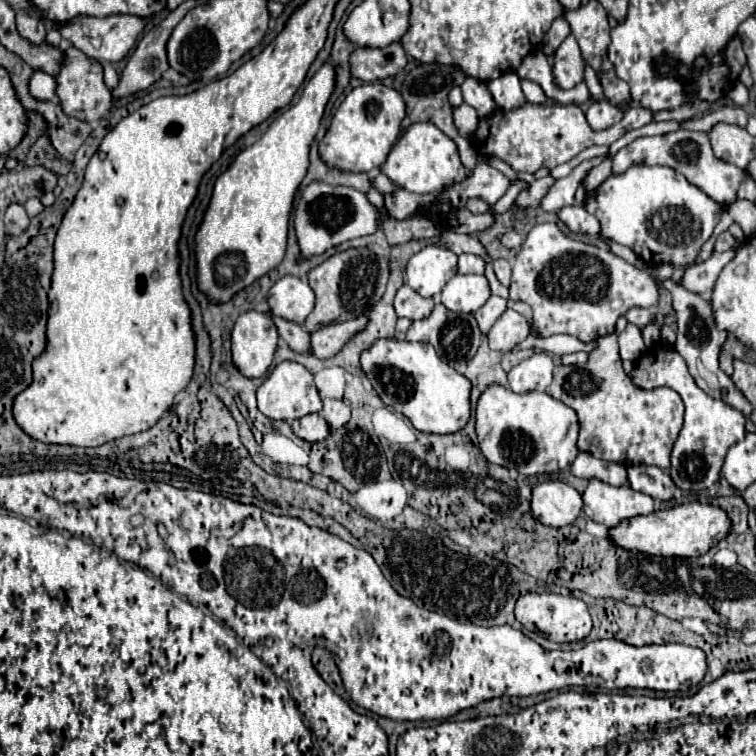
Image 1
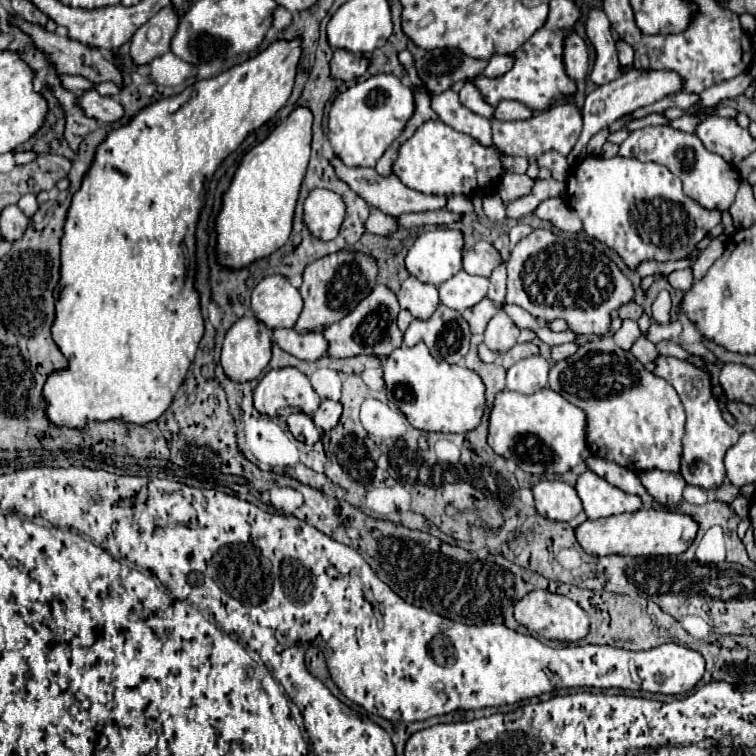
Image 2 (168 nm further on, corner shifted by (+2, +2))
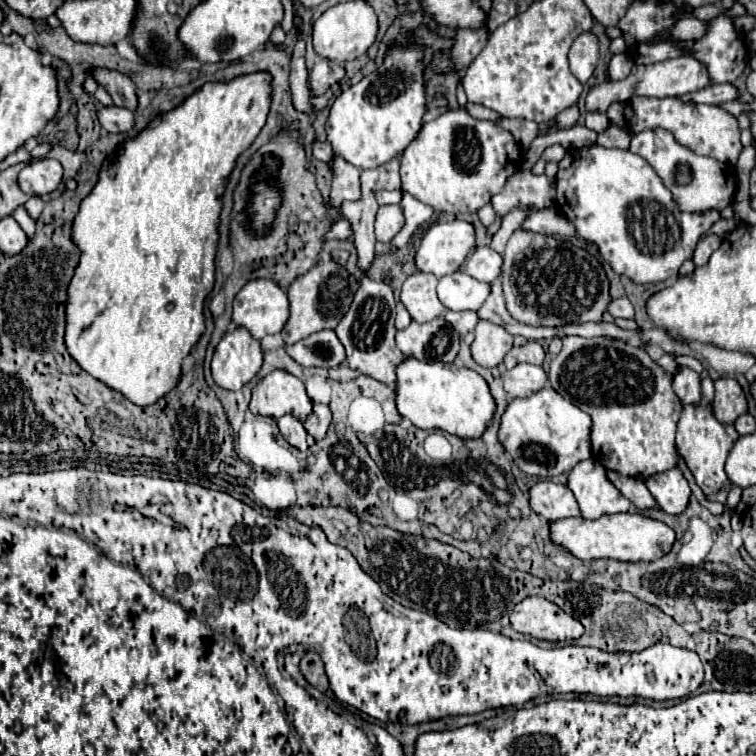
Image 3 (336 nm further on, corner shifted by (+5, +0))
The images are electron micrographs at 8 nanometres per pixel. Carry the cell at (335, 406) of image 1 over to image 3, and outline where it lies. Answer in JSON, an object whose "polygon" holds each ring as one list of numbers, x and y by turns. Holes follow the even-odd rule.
{"polygon":[[313,404,313,412,307,416,307,420,303,422,305,430,315,438,315,440,321,440,327,432,331,424,331,410,329,406,325,404]]}

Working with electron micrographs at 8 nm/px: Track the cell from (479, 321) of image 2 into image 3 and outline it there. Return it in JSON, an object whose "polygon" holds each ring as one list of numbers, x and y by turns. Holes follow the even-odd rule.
{"polygon":[[447,310,443,318,445,318,461,336,465,336,467,332,471,332,471,330,475,328,475,324,479,322,477,312,453,312,453,310]]}

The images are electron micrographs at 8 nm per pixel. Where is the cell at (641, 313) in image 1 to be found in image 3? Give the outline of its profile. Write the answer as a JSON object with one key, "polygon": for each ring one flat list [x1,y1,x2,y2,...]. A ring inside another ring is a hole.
{"polygon":[[627,298,611,300,609,306,607,306,607,312,613,318,633,318,633,306,631,306,631,302]]}

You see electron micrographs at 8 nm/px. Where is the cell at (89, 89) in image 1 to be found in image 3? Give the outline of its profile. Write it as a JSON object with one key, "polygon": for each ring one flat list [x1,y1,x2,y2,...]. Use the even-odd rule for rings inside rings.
{"polygon":[[119,106,103,108,103,112,99,112,99,122,111,134,115,134,115,132,129,132,135,126,133,112,125,110,125,108,119,108]]}

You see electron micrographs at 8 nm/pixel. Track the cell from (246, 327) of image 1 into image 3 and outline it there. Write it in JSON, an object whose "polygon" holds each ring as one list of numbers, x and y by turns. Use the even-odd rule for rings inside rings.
{"polygon":[[233,328,215,348,211,372,221,388,235,392,257,376,261,364,263,352,259,340,255,340,245,328]]}

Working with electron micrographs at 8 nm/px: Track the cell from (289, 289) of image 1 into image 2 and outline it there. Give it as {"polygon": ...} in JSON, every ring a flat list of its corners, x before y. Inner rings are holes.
{"polygon":[[266,276,252,292,252,310,270,330,294,328,304,300,286,276]]}

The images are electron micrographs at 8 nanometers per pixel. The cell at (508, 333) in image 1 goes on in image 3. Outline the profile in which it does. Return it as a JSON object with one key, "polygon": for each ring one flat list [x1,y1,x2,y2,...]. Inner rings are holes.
{"polygon":[[479,320,475,326,475,340,471,344,473,360,479,366,493,368,503,362,503,356,513,348,513,336,493,322]]}

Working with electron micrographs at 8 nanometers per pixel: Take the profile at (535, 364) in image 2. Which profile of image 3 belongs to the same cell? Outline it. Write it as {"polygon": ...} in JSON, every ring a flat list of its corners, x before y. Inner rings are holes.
{"polygon":[[521,364,521,366,515,366,513,370,507,370,503,376,503,382,505,382,505,392,511,398,527,398,539,392,541,388,545,388,547,374,541,366]]}

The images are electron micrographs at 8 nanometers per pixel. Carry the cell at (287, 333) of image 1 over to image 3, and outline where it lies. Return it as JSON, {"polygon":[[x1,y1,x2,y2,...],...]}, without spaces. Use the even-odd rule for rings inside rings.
{"polygon":[[335,330,315,332,309,338,303,338,301,342,285,346,285,350,295,362,299,362,305,368,337,368,345,360,345,348,335,336]]}

